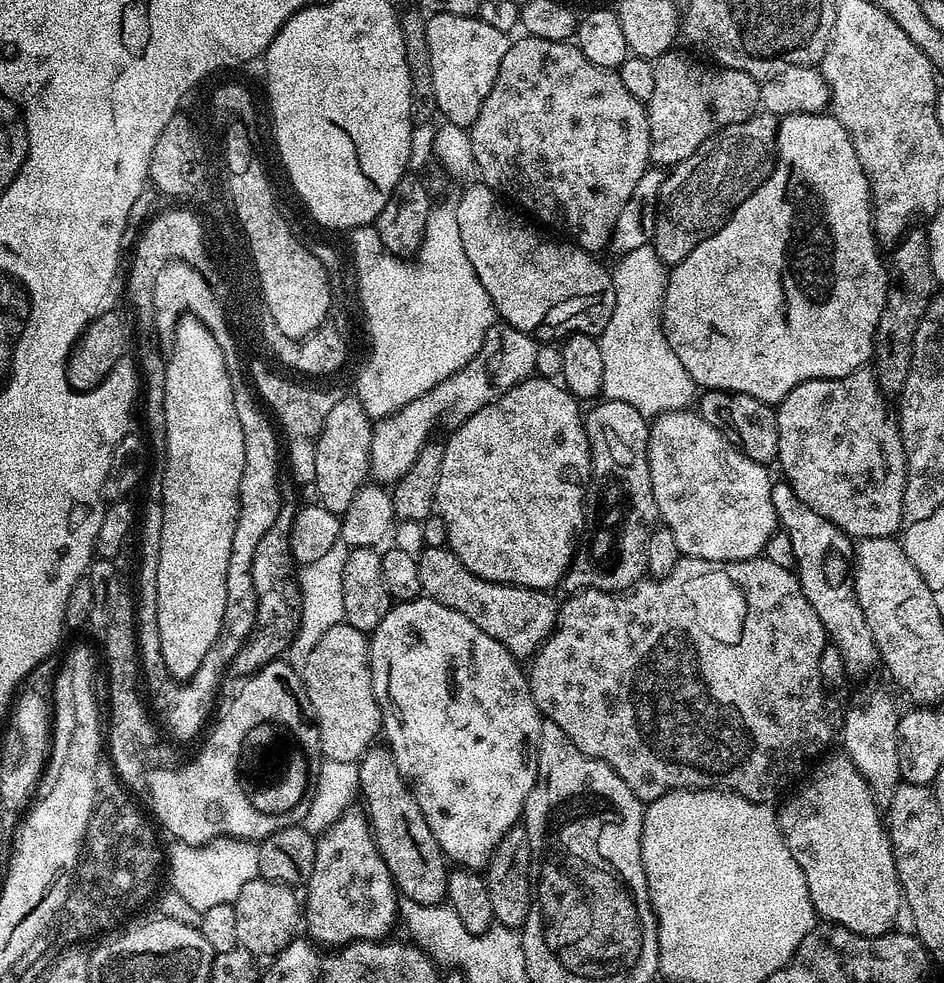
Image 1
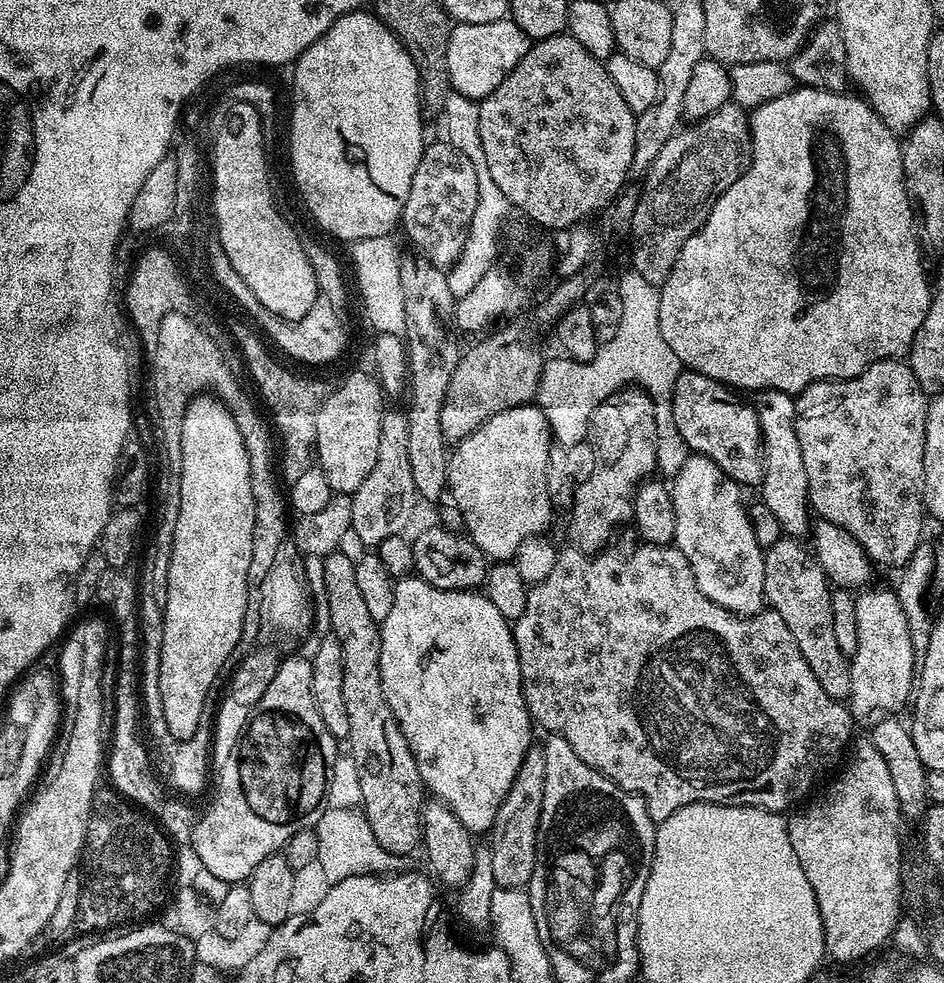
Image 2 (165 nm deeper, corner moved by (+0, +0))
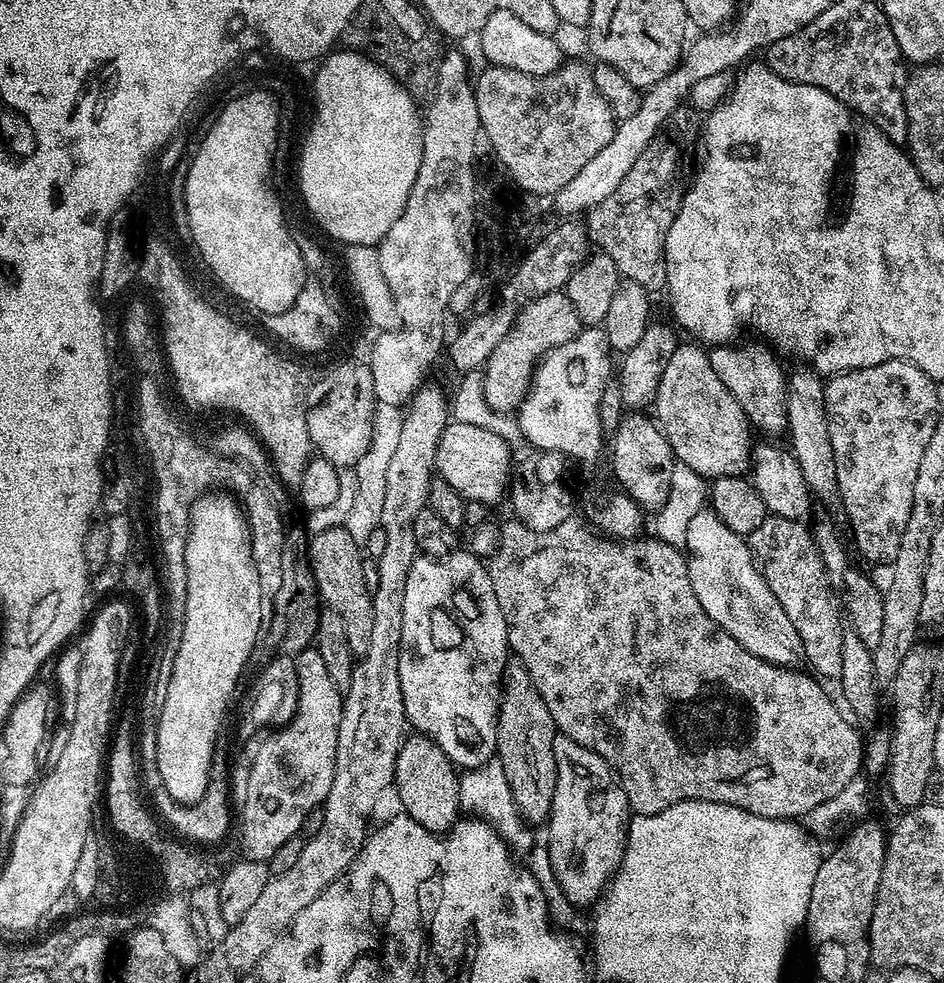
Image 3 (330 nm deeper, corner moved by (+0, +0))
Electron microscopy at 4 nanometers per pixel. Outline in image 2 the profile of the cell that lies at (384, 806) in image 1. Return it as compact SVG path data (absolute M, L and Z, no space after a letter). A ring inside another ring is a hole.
M344 550L332 552L324 557L324 581L326 602L330 602L331 635L338 638L342 646L342 699L346 701L346 718L350 718L350 730L346 737L354 762L357 763L358 782L361 784L362 812L368 819L374 838L395 855L406 855L421 847L420 810L426 800L426 789L420 779L420 771L414 762L414 754L386 702L382 690L380 673L380 624L370 616L362 598L355 573L356 560L348 557Z

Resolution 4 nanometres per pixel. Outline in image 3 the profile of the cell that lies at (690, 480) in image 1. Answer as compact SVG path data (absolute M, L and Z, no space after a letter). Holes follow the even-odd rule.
M702 510L690 518L684 548L690 586L718 627L759 660L791 668L805 659L798 632L767 585L745 537L730 530L716 512Z

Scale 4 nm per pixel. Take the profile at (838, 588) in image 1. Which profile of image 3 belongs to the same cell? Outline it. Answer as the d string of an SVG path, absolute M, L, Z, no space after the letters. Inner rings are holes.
M733 342L731 344L721 344L713 347L708 352L710 358L710 366L714 366L714 374L718 374L718 378L722 382L722 386L726 386L726 390L730 390L730 394L734 394L734 398L738 402L738 406L742 406L742 410L746 414L748 423L752 425L757 433L760 432L764 438L780 438L788 431L788 419L786 418L786 398L788 397L788 376L784 368L780 365L781 357L767 343L756 342L760 344L740 344L741 342Z

